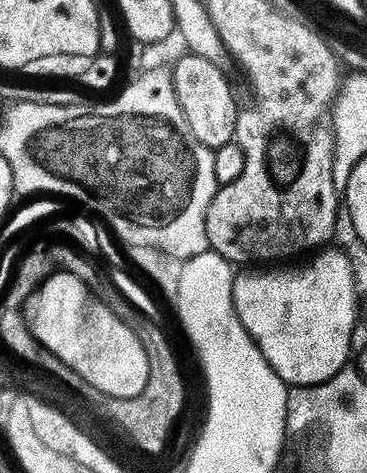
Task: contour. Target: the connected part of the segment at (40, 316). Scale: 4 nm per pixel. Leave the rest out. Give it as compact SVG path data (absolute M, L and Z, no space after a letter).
M66 273L49 274L38 285L37 290L26 299L24 317L30 327L30 333L42 346L47 346L68 368L78 373L79 379L87 386L100 388L108 396L131 398L144 388L148 380L148 356L139 331L124 319L116 317L98 296L92 293L76 276Z

